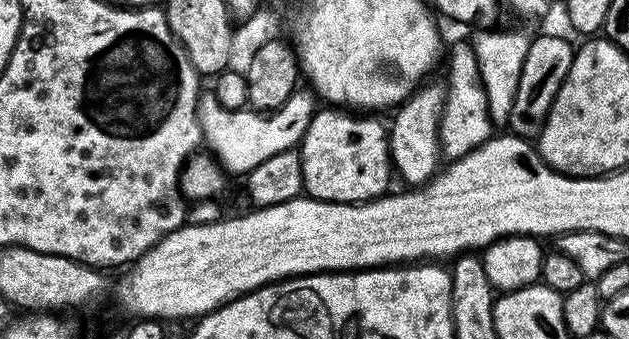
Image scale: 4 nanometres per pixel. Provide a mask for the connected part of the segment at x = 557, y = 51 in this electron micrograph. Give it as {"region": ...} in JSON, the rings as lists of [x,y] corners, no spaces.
{"region":[[[546,34],[531,39],[528,54],[525,56],[524,67],[521,70],[516,102],[513,104],[508,125],[515,135],[529,140],[541,135],[551,104],[571,68],[571,63],[574,61],[574,54],[573,46],[571,47],[569,42],[560,36]]]}

